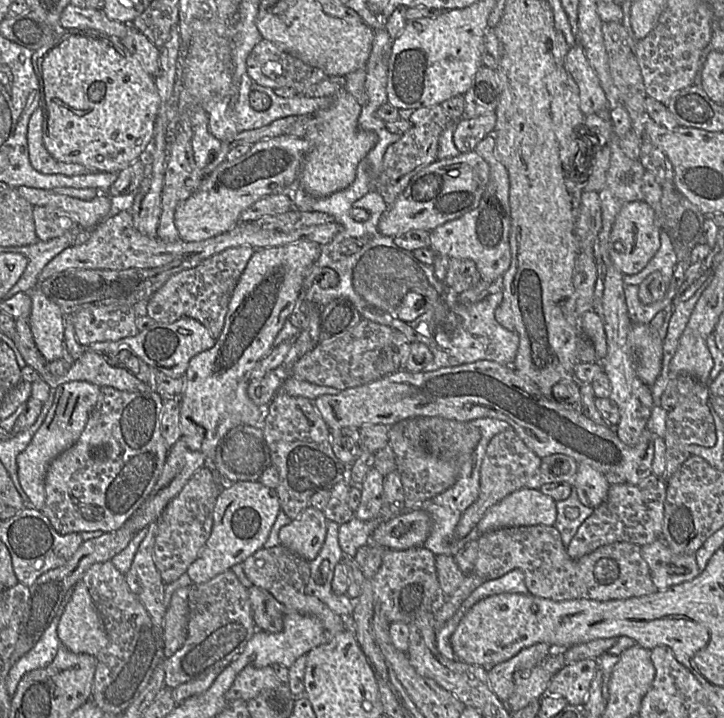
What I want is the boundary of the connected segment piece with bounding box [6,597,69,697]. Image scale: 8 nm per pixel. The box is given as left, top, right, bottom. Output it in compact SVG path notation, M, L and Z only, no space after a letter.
M66 597L54 619L36 645L22 656L10 669L6 679L6 687L10 697L15 694L17 686L24 675L33 670L46 667L56 657L61 646L57 635L58 621L68 602L69 597Z

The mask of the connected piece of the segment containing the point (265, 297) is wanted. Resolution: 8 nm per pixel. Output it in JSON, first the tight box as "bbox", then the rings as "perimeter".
{"bbox":[178,240,321,488],"perimeter":[[[302,240],[286,245],[255,250],[250,258],[228,305],[223,330],[215,345],[195,355],[189,361],[183,375],[183,390],[178,397],[180,403],[179,422],[181,439],[191,451],[201,451],[205,458],[204,467],[214,476],[215,482],[222,488],[227,482],[221,478],[214,467],[216,448],[221,439],[238,426],[260,427],[263,424],[263,408],[258,407],[249,398],[247,389],[250,374],[257,362],[265,357],[274,347],[274,341],[289,319],[294,308],[299,304],[304,278],[308,269],[321,255],[321,245],[317,242]]]}

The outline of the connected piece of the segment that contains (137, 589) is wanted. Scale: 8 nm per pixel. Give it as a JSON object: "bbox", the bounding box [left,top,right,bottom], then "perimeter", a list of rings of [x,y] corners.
{"bbox":[125,522,166,632],"perimeter":[[[157,522],[151,523],[139,545],[130,570],[125,575],[129,590],[143,604],[155,627],[162,632],[166,607],[164,585],[153,560]]]}

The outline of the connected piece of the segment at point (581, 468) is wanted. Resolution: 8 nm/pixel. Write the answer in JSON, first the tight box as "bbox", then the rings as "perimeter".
{"bbox":[572,464,610,510],"perimeter":[[[578,464],[572,488],[576,490],[581,504],[593,510],[607,497],[610,484],[605,475],[586,464]]]}

